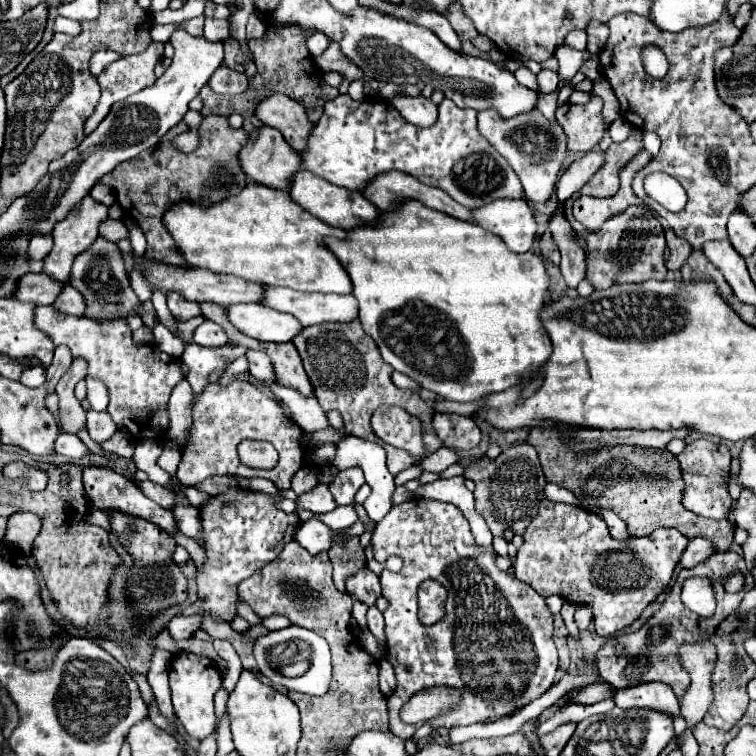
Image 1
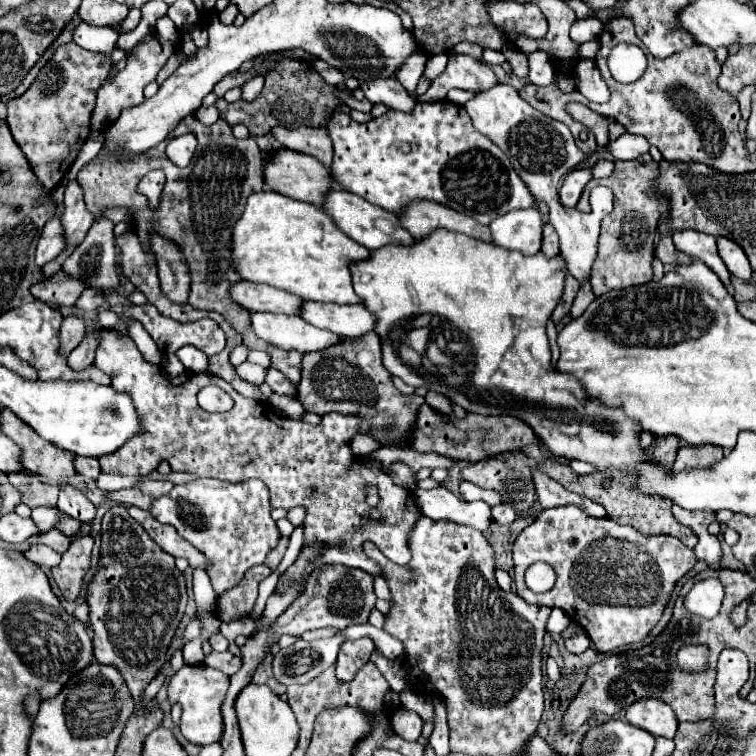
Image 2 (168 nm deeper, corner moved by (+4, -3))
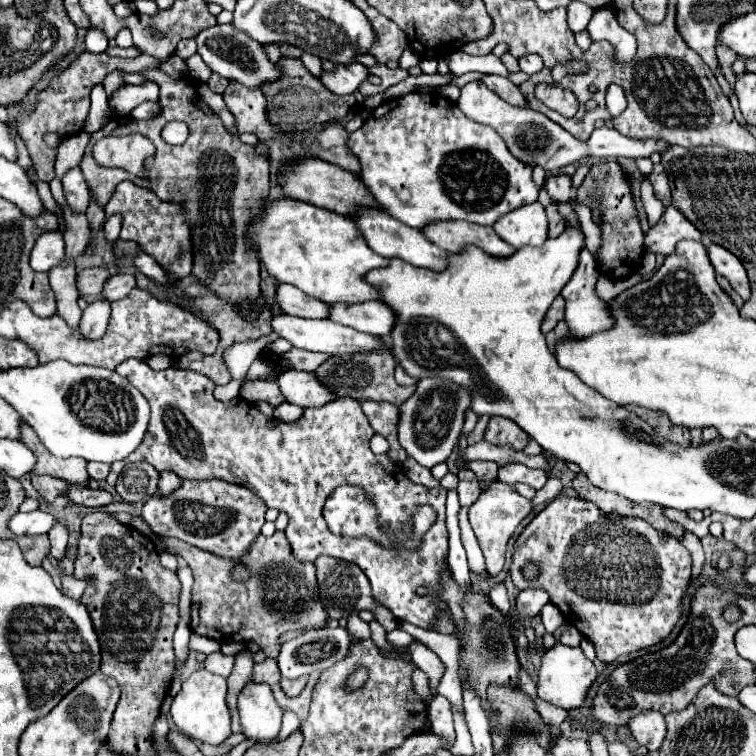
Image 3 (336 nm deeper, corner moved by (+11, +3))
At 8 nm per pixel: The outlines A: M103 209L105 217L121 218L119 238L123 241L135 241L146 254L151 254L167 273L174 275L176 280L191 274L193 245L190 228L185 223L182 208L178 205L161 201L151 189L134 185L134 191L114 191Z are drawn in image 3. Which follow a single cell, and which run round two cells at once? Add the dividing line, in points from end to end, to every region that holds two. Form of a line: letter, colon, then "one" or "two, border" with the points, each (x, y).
A: one

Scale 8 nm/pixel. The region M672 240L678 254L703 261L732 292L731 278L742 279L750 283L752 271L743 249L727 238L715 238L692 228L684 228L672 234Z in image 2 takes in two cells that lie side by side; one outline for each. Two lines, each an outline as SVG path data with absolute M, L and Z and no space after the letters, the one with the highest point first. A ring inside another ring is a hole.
M684 228L672 234L672 240L678 254L685 254L688 257L703 261L725 284L726 289L732 292L730 286L731 273L725 267L725 263L720 259L717 251L716 238L713 235L706 235L692 228Z
M716 238L716 245L719 257L725 263L732 278L742 279L744 283L750 283L754 271L752 271L743 249L727 238Z

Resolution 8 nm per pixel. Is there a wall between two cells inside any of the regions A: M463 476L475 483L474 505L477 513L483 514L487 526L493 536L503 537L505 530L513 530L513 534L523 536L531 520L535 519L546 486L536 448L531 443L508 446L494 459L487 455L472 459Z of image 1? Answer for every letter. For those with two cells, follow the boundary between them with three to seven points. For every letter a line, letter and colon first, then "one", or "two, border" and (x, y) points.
A: one

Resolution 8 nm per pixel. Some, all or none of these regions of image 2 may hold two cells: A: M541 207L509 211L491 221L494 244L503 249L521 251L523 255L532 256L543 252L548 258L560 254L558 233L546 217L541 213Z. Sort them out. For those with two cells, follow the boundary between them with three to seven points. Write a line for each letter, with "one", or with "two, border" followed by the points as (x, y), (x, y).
A: two, border (546, 220), (542, 227), (540, 251)

